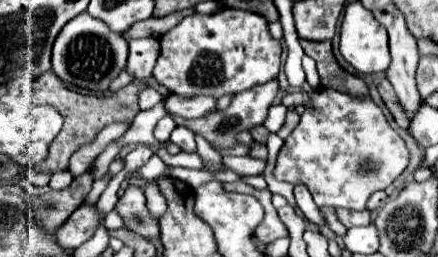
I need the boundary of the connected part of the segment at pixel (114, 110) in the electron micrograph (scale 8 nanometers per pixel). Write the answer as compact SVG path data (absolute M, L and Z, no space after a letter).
M46 70L34 82L34 92L48 92L48 104L54 106L62 114L62 118L64 118L62 132L50 144L48 160L46 160L46 170L64 170L68 166L70 156L78 148L90 144L96 138L96 134L104 126L108 126L110 122L116 122L116 120L132 120L138 114L138 110L140 110L138 104L136 104L136 94L138 94L140 88L144 88L144 84L132 82L126 88L114 92L110 98L108 96L102 96L102 94L80 94L80 92L74 92L74 90L66 88L64 82L52 70Z

